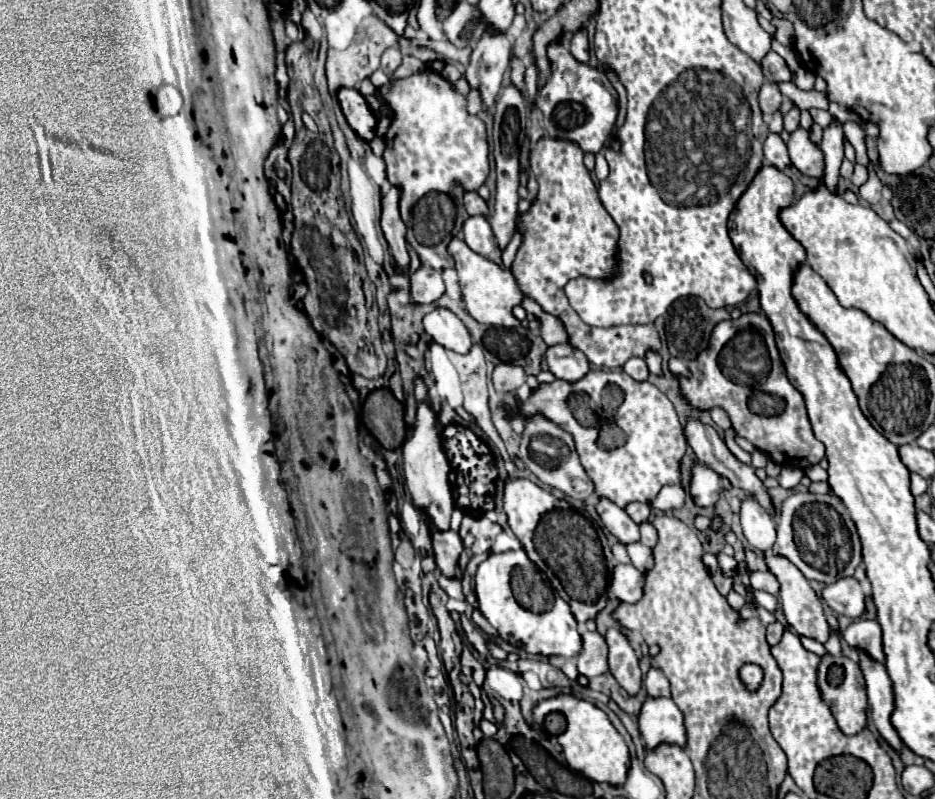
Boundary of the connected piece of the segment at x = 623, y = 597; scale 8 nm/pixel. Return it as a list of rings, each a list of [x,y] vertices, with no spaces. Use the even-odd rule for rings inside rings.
[[[619,564],[613,570],[609,592],[613,592],[621,602],[635,604],[643,598],[645,574],[639,572],[633,564]]]

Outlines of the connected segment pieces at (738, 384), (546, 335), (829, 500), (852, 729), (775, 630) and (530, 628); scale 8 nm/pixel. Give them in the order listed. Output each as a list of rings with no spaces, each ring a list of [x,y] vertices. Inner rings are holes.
[[[743,314],[739,320],[719,322],[719,326],[715,326],[713,330],[709,348],[703,350],[703,354],[699,354],[697,360],[689,364],[689,370],[691,370],[689,380],[679,376],[683,394],[689,398],[689,402],[705,410],[713,406],[721,406],[729,414],[737,434],[747,438],[757,450],[765,452],[777,464],[809,468],[825,458],[825,446],[813,436],[803,396],[797,388],[793,388],[793,384],[785,376],[785,368],[781,364],[775,346],[773,328],[763,314]]]
[[[523,296],[523,302],[521,306],[525,308],[525,312],[531,312],[539,322],[539,334],[541,338],[545,340],[547,346],[555,346],[555,344],[565,344],[567,342],[567,332],[565,332],[565,326],[563,322],[559,322],[559,318],[555,318],[553,314],[545,312],[533,298],[529,296]]]
[[[793,494],[783,502],[777,520],[777,542],[773,546],[775,554],[791,560],[807,580],[817,580],[823,584],[833,584],[841,578],[849,578],[861,564],[861,542],[853,520],[841,498],[835,494]],[[809,548],[809,562],[805,562],[803,552]]]
[[[825,654],[821,658],[821,664],[819,664],[819,672],[817,672],[817,686],[821,690],[821,696],[823,700],[827,702],[827,706],[831,708],[835,720],[837,720],[837,726],[843,734],[857,734],[865,728],[867,724],[867,716],[865,716],[865,710],[867,710],[867,694],[865,694],[865,680],[863,680],[863,674],[859,670],[859,664],[845,658],[845,656],[831,656],[831,654]]]
[[[781,622],[767,624],[767,642],[769,642],[769,646],[775,646],[781,640],[783,632],[785,632],[785,626]]]
[[[515,552],[492,553],[485,562],[479,564],[474,578],[474,591],[481,614],[489,620],[489,624],[499,632],[499,636],[505,642],[519,650],[541,656],[575,658],[581,652],[581,636],[577,632],[577,620],[571,614],[569,604],[563,598],[555,598],[555,606],[547,612],[533,614],[529,610],[523,610],[515,602],[509,586],[511,570],[515,568],[515,564],[517,564]]]

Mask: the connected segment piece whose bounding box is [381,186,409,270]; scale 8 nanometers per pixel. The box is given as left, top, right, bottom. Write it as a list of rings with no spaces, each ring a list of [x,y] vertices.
[[[391,186],[389,194],[383,198],[383,214],[381,214],[381,230],[389,244],[391,256],[401,270],[409,268],[407,240],[405,240],[405,224],[399,216],[399,190]]]

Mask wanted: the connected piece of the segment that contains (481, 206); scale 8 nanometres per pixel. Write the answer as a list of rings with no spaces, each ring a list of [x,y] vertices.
[[[477,192],[465,194],[465,208],[469,216],[487,216],[487,204]]]

